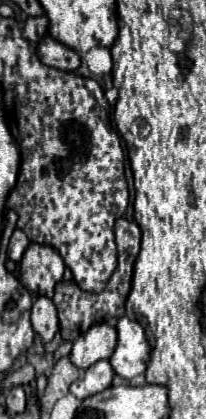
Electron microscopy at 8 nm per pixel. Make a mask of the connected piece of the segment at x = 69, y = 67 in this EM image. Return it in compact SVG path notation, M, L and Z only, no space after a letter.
M44 36L38 42L36 52L38 52L40 60L44 64L52 66L52 68L60 68L60 70L66 70L66 72L74 72L80 66L80 56L72 48L56 42L52 36Z

